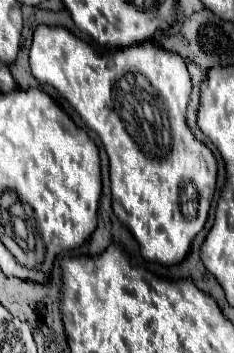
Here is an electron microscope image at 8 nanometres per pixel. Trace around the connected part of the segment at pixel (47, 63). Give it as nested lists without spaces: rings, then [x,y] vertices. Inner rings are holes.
[[[40,25],[34,31],[30,47],[30,69],[40,83],[56,87],[60,95],[76,109],[82,121],[100,137],[110,161],[114,215],[132,231],[140,243],[142,255],[162,265],[176,265],[184,261],[192,239],[202,231],[208,219],[218,173],[212,151],[196,141],[186,125],[186,107],[192,89],[186,61],[178,53],[170,53],[148,41],[130,45],[128,49],[110,51],[110,55],[100,55],[94,47],[72,35],[68,29]],[[184,181],[190,181],[196,187],[200,203],[198,215],[190,221],[180,213],[180,187]]]

